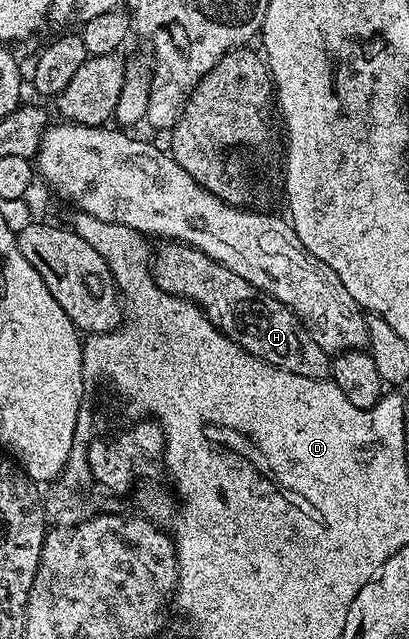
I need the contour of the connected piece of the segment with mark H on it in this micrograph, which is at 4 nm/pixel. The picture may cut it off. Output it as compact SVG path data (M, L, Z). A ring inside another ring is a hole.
M164 241L154 251L153 273L155 283L165 293L188 298L198 304L209 321L214 322L226 338L233 339L245 352L265 360L285 372L293 372L306 378L330 379L332 355L326 354L309 336L301 320L281 300L266 290L253 288L249 280L241 280L237 272L229 272L214 262L205 252L187 246L184 242Z

